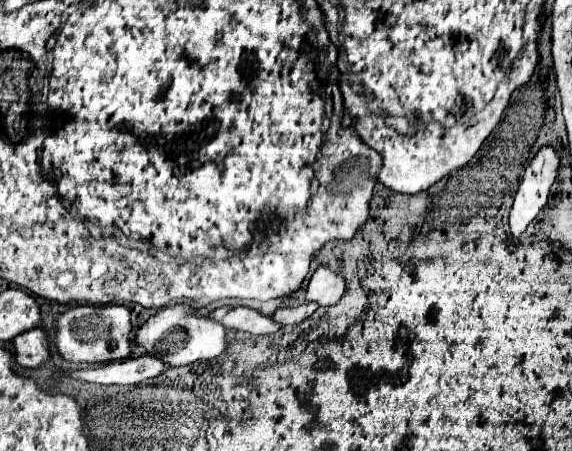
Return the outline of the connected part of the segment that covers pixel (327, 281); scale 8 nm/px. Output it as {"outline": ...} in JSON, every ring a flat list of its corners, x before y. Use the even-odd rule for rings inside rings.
{"outline":[[319,266,307,288,307,302,315,300,321,306,331,306,345,294,345,290,347,282,343,272,335,272,329,266]]}

